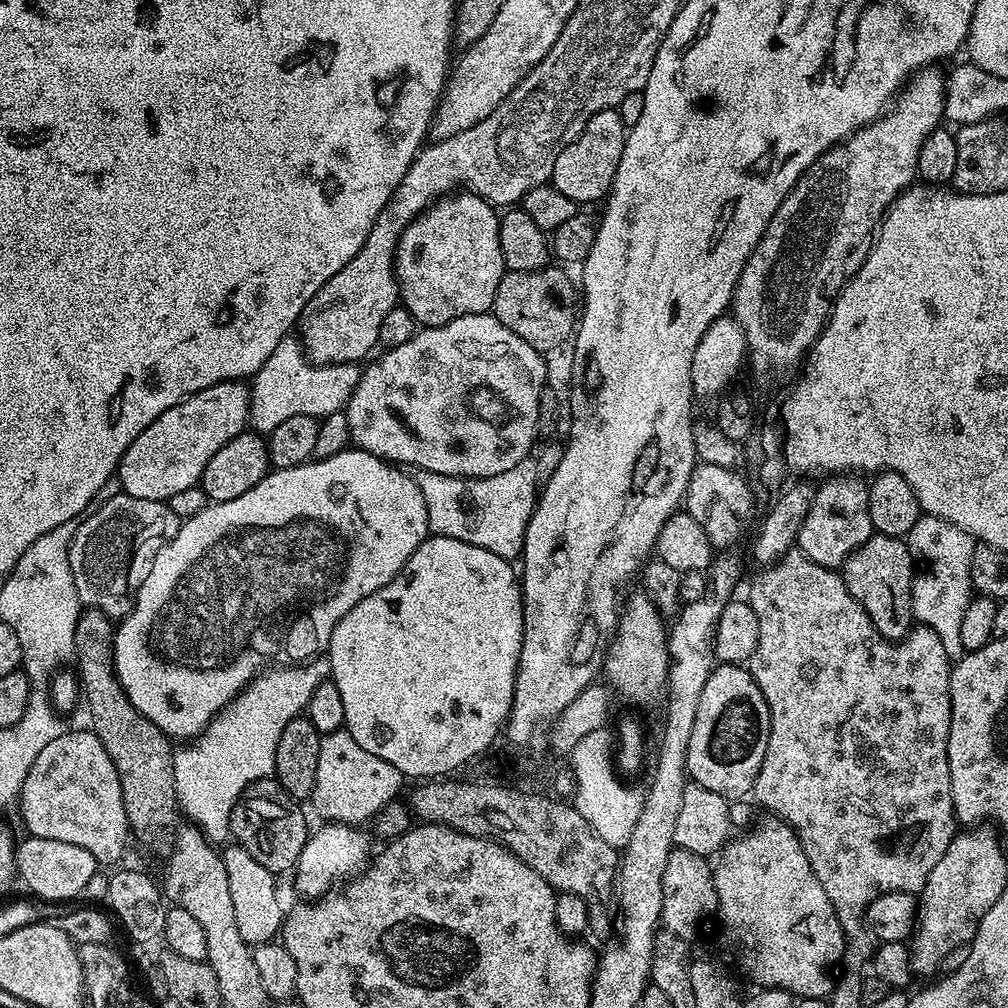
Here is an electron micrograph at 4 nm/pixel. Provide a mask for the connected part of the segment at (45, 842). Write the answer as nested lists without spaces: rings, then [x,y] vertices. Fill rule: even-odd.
[[[25,835],[23,839],[16,844],[16,874],[19,883],[24,883],[33,892],[29,893],[41,901],[75,901],[75,896],[79,897],[83,893],[86,882],[90,882],[98,870],[94,854],[82,846],[30,835]]]

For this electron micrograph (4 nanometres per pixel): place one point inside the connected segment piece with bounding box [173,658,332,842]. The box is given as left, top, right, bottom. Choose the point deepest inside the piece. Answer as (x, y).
(238, 747)

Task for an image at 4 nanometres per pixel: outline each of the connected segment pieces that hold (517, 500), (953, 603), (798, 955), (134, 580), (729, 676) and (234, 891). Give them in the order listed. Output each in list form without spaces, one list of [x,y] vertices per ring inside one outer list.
[[[535,457],[523,459],[505,473],[482,479],[436,474],[424,469],[417,471],[414,479],[426,502],[431,535],[456,538],[481,546],[509,562],[523,553],[525,527],[536,506],[540,486]]]
[[[924,514],[909,530],[906,543],[914,561],[912,615],[915,623],[934,630],[949,653],[963,653],[962,614],[966,614],[966,606],[974,595],[970,566],[976,544],[972,536],[942,518]]]
[[[775,818],[764,819],[768,820],[757,828],[749,827],[745,836],[729,839],[715,857],[712,870],[716,887],[714,916],[720,919],[720,944],[728,951],[729,958],[761,989],[780,988],[791,992],[793,997],[810,1000],[827,998],[832,995],[832,971],[841,967],[844,958],[844,931],[792,827]]]
[[[121,494],[96,507],[77,523],[76,533],[70,542],[70,570],[74,574],[78,598],[85,609],[97,608],[108,617],[123,618],[132,608],[132,602],[142,582],[146,582],[146,574],[150,574],[154,558],[162,550],[162,546],[172,540],[174,534],[178,534],[182,522],[168,509],[163,500],[134,498]]]
[[[717,663],[706,686],[702,686],[702,698],[698,698],[698,714],[694,718],[694,730],[690,730],[690,746],[686,772],[695,783],[722,794],[729,802],[739,801],[751,793],[766,754],[766,742],[770,738],[770,710],[762,690],[747,667],[739,664]]]
[[[232,842],[228,846],[228,849],[223,849],[222,855],[226,866],[226,879],[230,885],[230,898],[234,902],[234,919],[238,922],[238,934],[242,934],[242,938],[250,946],[275,941],[286,915],[285,909],[283,907],[280,909],[280,896],[276,893],[277,877],[270,870],[266,870],[266,866],[262,866],[262,862],[254,862],[254,858],[250,858],[250,854],[246,854],[246,850],[241,844]]]

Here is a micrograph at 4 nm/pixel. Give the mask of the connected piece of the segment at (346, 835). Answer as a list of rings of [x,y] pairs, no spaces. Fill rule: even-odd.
[[[325,823],[309,835],[300,860],[294,869],[296,888],[304,898],[320,898],[331,893],[341,882],[360,875],[370,863],[368,836],[359,827],[350,824]],[[338,883],[338,884],[336,884]],[[336,884],[336,885],[335,885]]]

